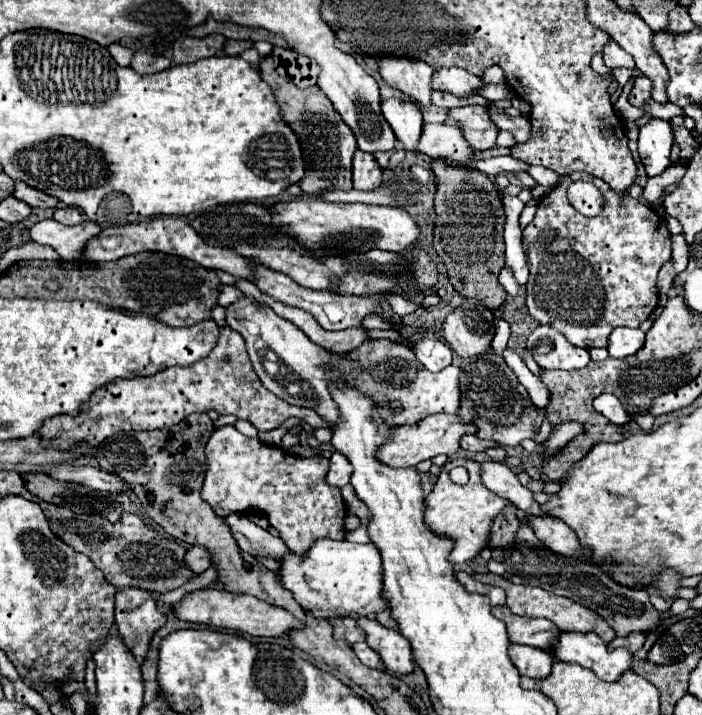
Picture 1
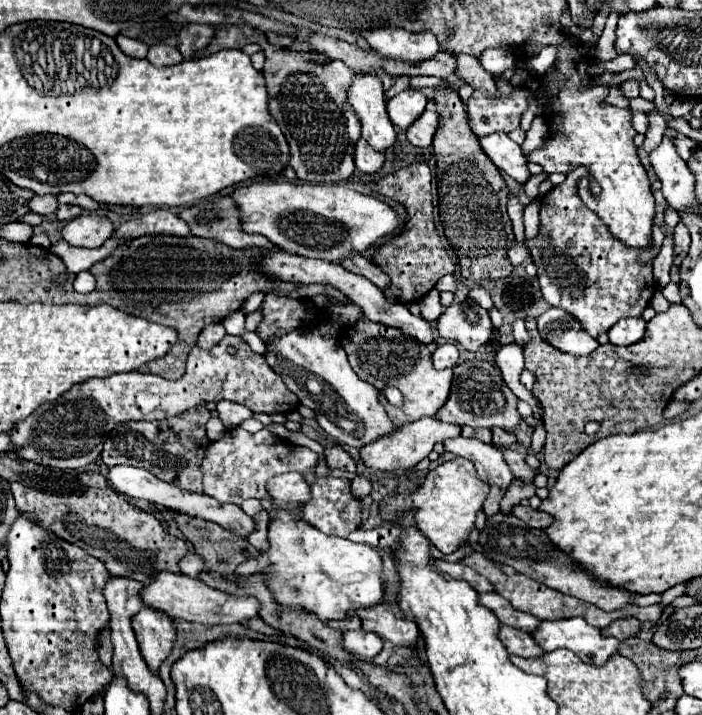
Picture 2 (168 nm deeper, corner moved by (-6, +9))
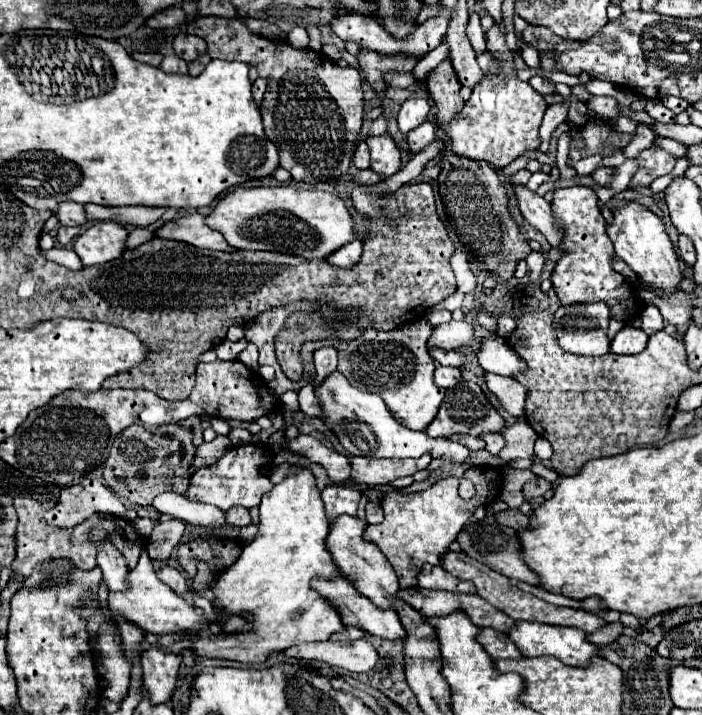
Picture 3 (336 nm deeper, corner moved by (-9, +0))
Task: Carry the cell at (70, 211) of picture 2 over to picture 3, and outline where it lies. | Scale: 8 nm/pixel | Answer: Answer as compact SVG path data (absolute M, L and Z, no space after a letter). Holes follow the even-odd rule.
M61 226L61 228L57 230L57 242L59 242L61 246L65 246L65 244L69 244L73 238L77 238L81 232L83 232L83 228L79 228L79 226L75 226L75 228Z

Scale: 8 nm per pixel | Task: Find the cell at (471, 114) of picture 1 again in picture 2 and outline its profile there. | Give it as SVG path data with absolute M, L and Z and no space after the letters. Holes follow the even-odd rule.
M492 133L488 137L478 139L484 153L492 159L492 163L512 175L518 183L526 183L530 177L528 161L518 143L514 143L506 133Z

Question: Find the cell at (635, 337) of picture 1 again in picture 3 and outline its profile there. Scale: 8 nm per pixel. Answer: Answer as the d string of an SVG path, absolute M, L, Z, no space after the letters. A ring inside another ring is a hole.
M623 326L623 330L617 332L617 336L611 342L613 354L639 354L647 344L647 334L641 328Z

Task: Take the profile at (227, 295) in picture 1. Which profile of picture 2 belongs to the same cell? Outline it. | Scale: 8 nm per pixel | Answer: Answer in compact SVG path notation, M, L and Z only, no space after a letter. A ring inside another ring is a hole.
M256 292L251 294L244 302L242 306L242 311L246 314L251 313L259 308L261 303L263 302L265 297L265 293L263 292Z

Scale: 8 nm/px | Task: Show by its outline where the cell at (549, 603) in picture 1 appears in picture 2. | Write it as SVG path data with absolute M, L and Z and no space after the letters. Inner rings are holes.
M474 553L474 555L466 557L466 559L462 559L462 563L468 565L468 567L472 567L474 571L478 571L480 575L484 575L488 581L492 581L496 593L500 593L504 599L508 599L514 609L532 613L532 615L536 615L536 617L542 619L542 621L584 617L586 623L590 623L590 625L594 625L594 627L598 627L598 629L606 629L612 621L618 621L618 619L622 619L622 617L634 617L642 624L647 621L658 621L660 615L662 615L662 609L664 609L661 603L647 607L629 605L626 609L622 609L622 611L610 611L610 613L608 613L608 611L602 611L602 609L598 609L598 607L594 607L594 605L590 605L590 603L584 603L584 601L576 599L576 597L568 597L568 595L564 595L564 593L560 593L560 591L556 591L556 589L550 589L550 587L546 587L546 585L542 585L542 583L538 583L538 581L534 581L534 579L530 579L530 577L526 577L526 575L520 575L520 573L506 575L500 567L496 567L490 559L486 559L486 557L480 555L480 553Z

